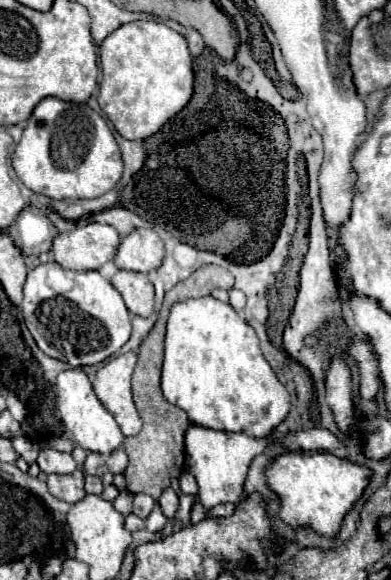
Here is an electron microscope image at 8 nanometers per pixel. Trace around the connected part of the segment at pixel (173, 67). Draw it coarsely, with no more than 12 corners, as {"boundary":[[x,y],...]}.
{"boundary":[[135,20],[99,46],[99,106],[145,140],[193,94],[187,40]]}

